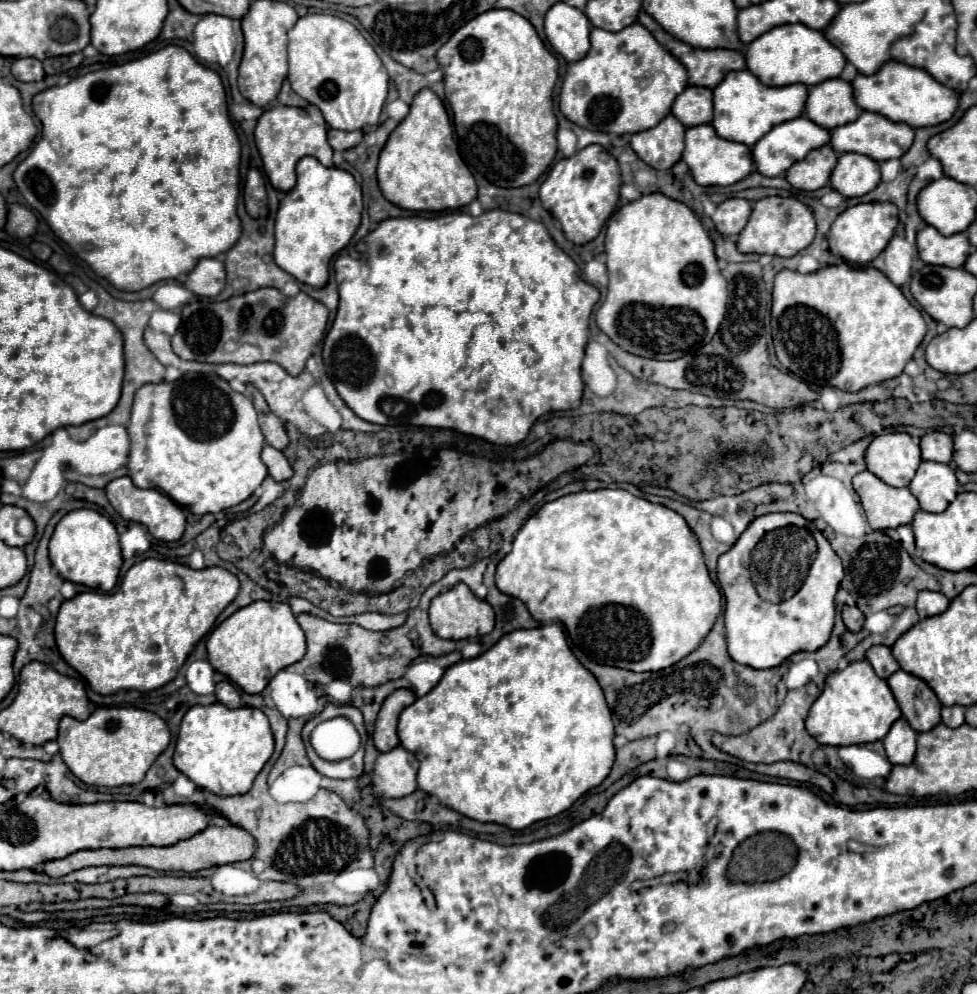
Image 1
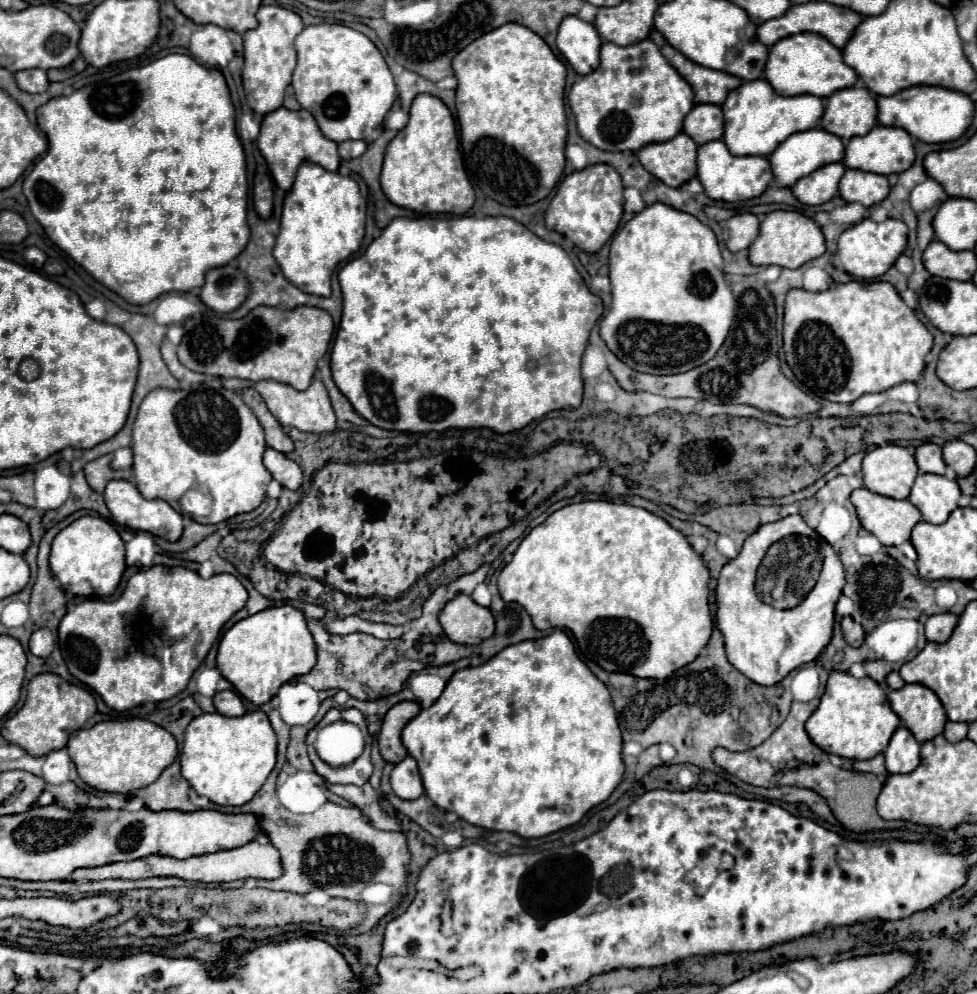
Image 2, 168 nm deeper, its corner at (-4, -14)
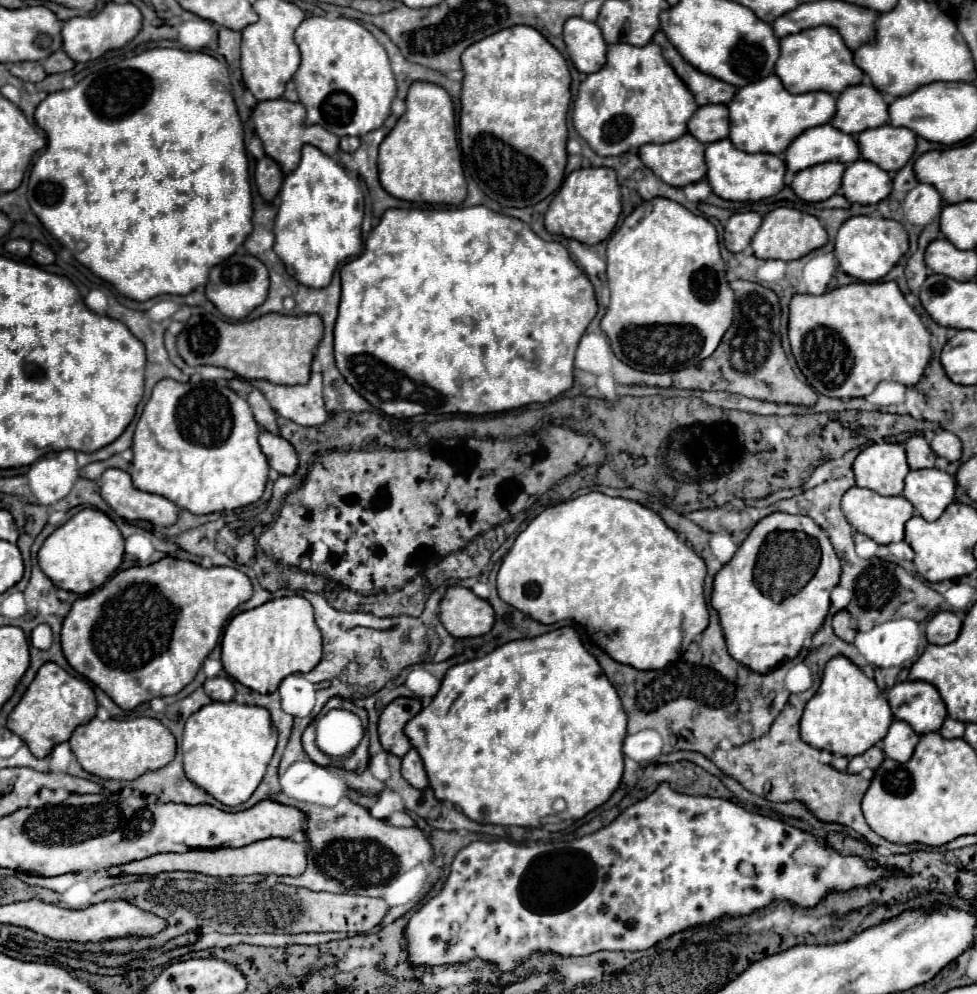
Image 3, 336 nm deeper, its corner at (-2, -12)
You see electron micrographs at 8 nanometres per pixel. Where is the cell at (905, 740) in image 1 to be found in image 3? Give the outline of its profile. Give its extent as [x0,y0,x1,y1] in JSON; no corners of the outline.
[882,720,920,764]

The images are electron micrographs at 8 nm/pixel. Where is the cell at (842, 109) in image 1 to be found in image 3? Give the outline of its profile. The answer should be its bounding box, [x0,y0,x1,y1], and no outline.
[830,86,888,134]

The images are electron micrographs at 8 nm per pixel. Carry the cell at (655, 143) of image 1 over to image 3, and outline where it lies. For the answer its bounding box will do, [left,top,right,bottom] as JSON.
[638,134,706,188]

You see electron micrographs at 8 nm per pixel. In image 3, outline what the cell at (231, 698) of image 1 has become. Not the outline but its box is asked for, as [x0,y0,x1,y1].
[204,678,236,702]

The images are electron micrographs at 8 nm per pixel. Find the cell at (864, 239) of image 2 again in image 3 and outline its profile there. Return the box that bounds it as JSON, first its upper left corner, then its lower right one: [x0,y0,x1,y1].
[834,216,908,282]

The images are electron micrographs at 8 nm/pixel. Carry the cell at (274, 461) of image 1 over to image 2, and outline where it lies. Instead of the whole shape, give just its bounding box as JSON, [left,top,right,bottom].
[264,448,302,490]

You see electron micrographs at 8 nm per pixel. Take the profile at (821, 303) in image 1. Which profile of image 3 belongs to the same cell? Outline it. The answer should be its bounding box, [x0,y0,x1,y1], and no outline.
[788,282,930,400]

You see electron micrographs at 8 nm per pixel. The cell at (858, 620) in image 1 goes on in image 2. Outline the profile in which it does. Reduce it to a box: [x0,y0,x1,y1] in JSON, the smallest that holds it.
[840,618,866,646]

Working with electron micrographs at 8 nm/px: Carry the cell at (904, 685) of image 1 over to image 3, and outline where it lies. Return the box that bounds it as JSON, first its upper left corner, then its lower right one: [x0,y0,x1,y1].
[888,680,946,732]

